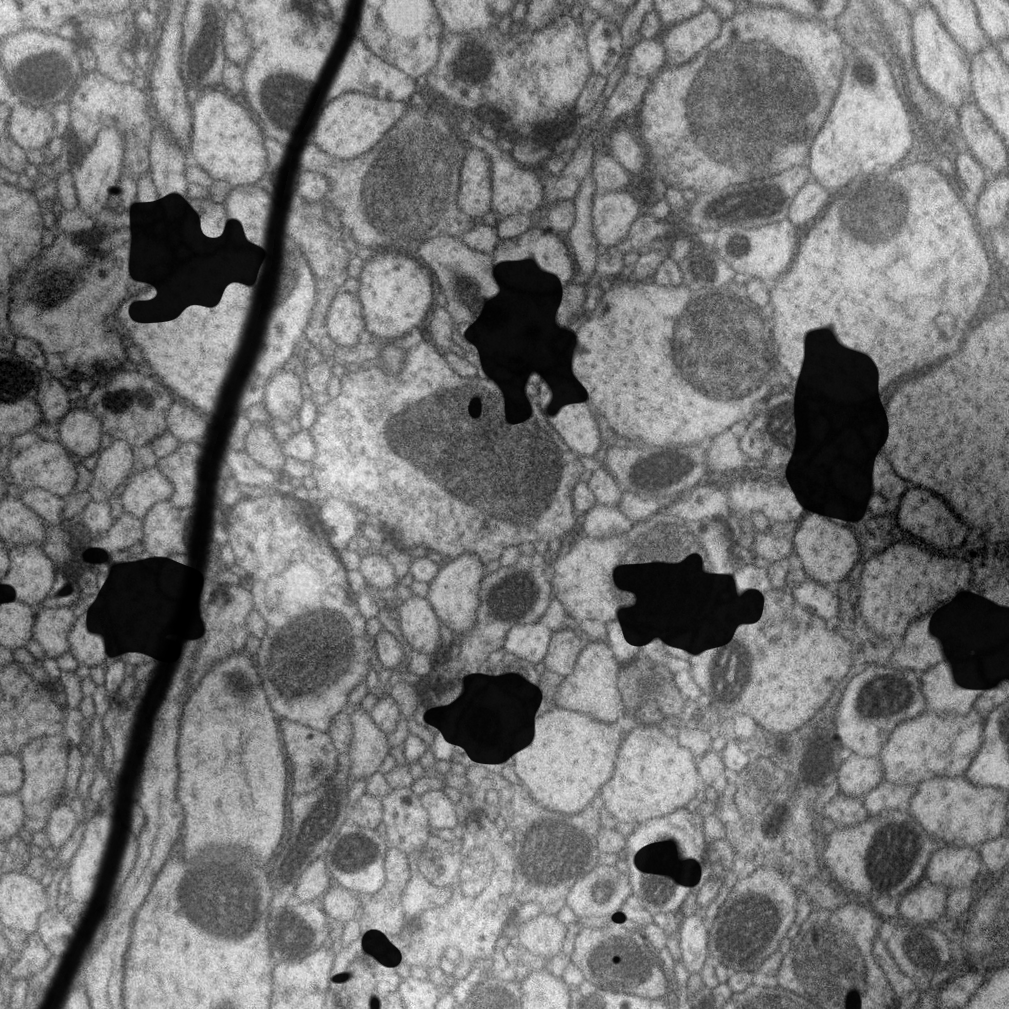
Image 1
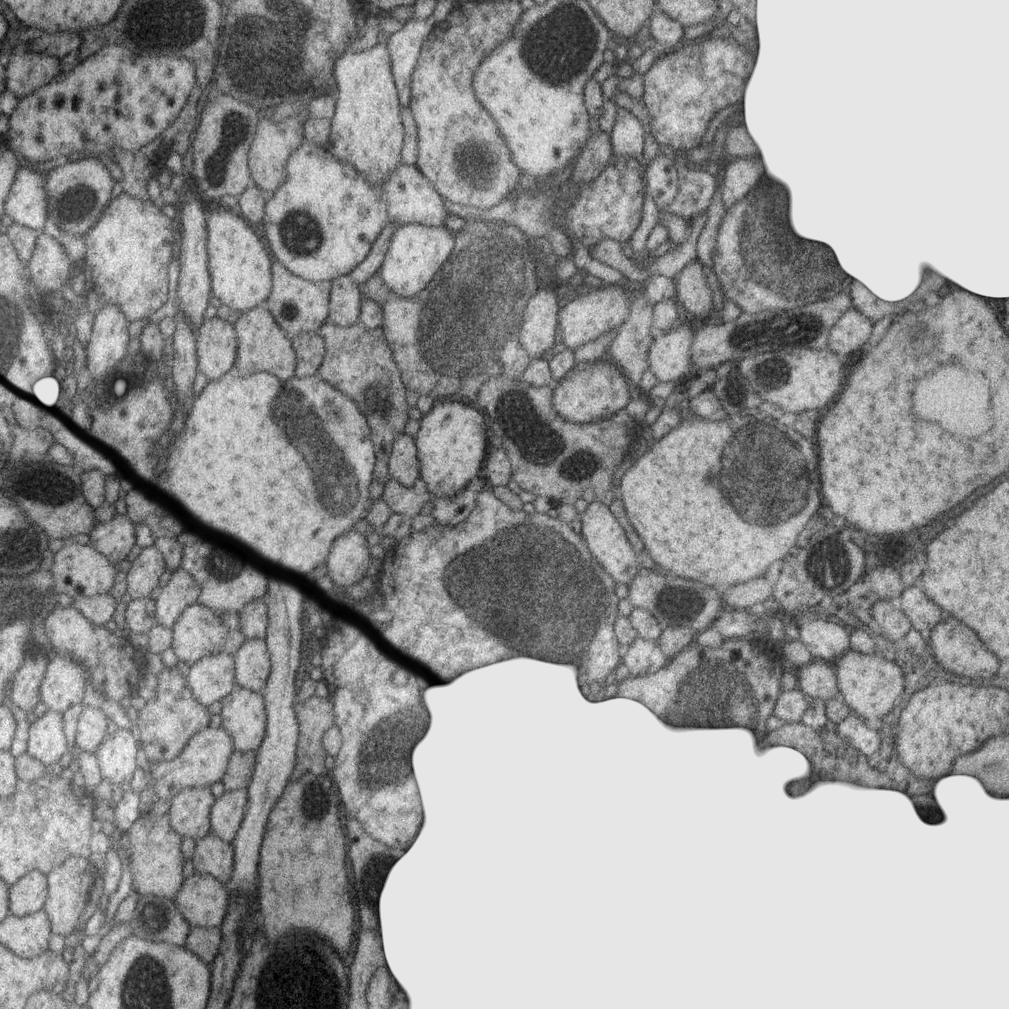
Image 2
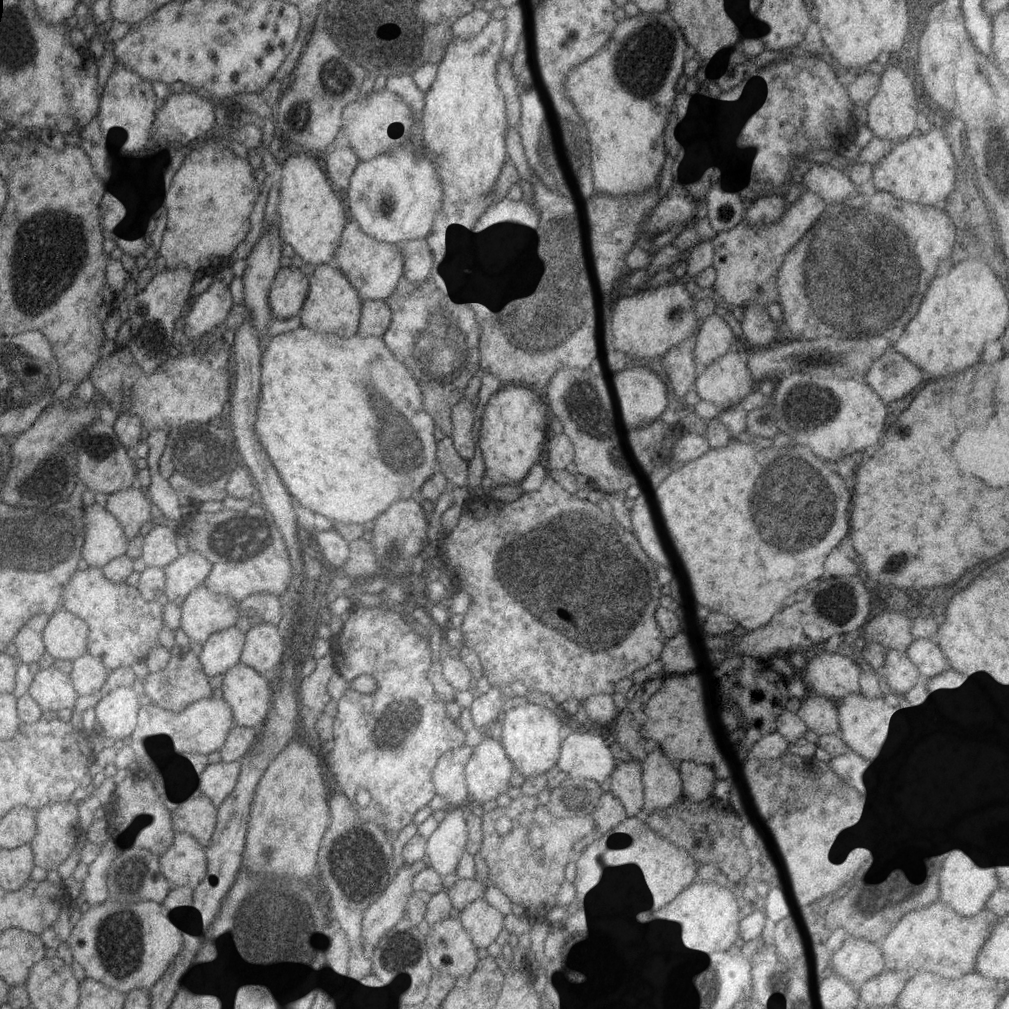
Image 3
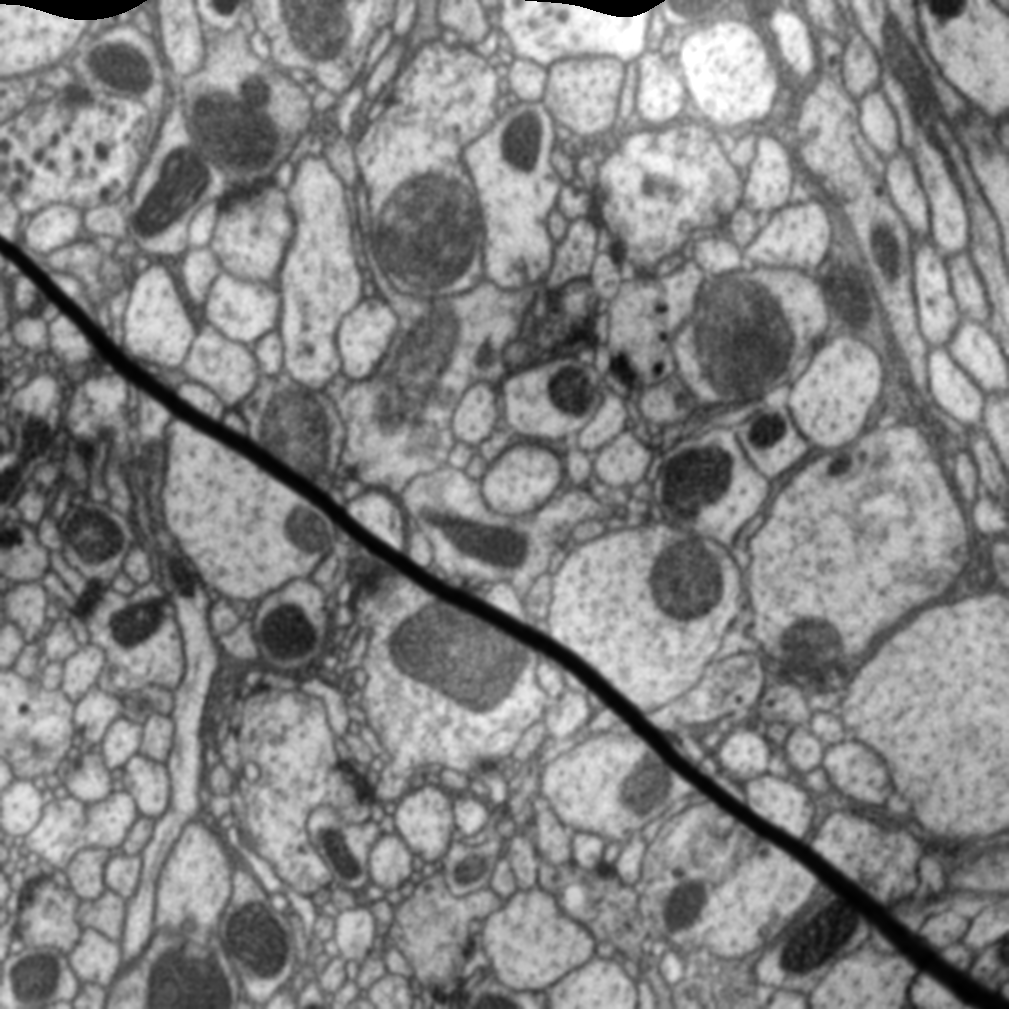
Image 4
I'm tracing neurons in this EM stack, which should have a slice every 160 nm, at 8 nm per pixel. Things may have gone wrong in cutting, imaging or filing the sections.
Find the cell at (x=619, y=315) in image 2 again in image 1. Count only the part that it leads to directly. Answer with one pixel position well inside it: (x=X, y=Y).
(x=516, y=189)

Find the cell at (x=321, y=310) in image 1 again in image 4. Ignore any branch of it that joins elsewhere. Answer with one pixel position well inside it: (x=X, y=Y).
(x=295, y=440)

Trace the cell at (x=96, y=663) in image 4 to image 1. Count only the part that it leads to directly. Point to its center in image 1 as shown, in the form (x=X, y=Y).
(x=144, y=491)

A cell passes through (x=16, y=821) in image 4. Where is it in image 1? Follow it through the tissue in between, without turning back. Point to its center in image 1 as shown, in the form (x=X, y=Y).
(x=89, y=640)

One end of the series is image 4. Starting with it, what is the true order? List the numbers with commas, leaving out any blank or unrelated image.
4, 3, 2, 1

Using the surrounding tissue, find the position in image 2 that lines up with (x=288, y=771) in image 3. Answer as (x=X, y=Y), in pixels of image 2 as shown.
(x=295, y=797)

